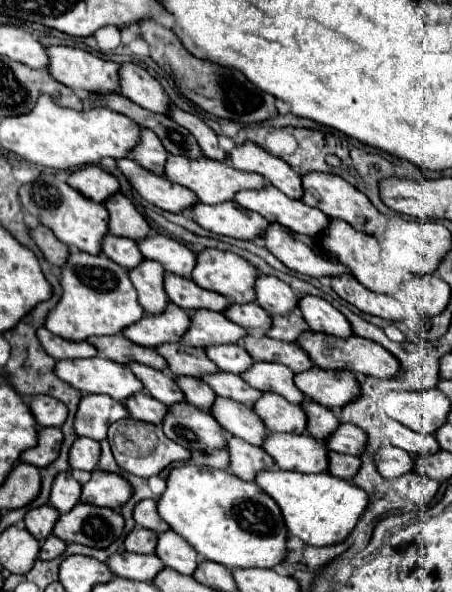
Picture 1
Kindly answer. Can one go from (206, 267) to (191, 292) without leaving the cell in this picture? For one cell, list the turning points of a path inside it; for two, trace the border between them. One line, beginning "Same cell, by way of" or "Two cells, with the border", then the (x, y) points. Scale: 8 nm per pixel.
Two cells, with the border (192, 278), (203, 289), (220, 293), (228, 297), (232, 303)

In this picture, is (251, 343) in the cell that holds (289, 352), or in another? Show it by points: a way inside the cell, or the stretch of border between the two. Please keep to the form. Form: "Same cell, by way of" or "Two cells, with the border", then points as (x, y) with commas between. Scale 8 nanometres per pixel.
Same cell, by way of (269, 351)

